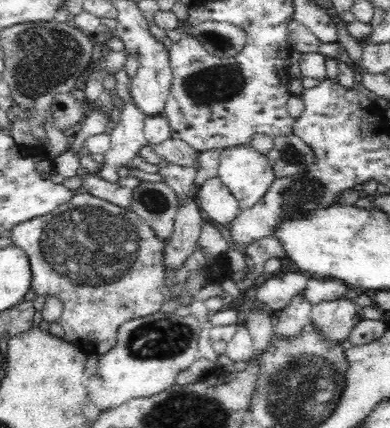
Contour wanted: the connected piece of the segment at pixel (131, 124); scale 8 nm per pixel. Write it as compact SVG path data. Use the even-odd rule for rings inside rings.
M133 98L124 103L122 113L115 118L119 121L112 125L109 150L104 154L100 169L95 173L99 178L115 182L122 177L129 162L139 155L146 142L144 137L144 114L137 109Z

